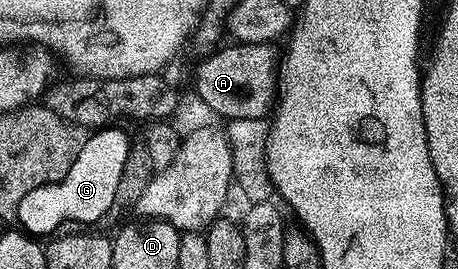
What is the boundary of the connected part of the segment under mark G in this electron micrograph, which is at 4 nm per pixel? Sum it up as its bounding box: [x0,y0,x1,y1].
[21,127,130,230]

